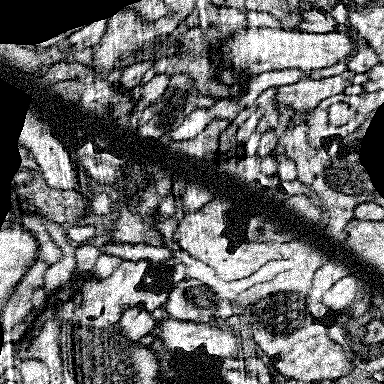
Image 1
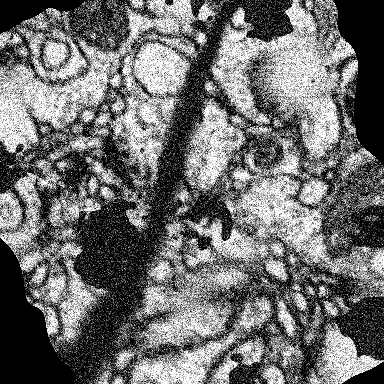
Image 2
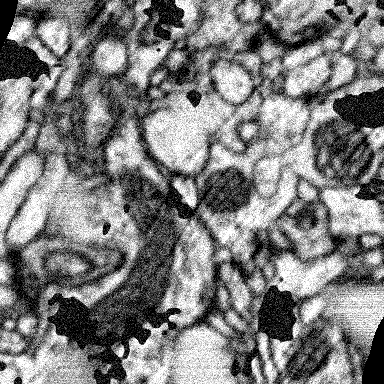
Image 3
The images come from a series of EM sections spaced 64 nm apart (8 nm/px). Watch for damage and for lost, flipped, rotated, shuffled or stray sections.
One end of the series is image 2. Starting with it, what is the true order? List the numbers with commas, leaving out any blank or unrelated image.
2, 1, 3

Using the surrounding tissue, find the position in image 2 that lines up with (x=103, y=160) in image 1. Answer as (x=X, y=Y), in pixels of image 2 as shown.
(x=214, y=304)

